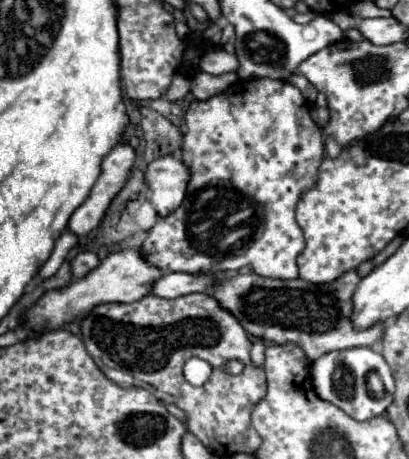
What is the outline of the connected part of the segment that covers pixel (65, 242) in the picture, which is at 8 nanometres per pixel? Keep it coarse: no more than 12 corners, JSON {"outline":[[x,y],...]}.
{"outline":[[64,230],[56,240],[52,256],[40,268],[40,278],[56,274],[78,236]]}

